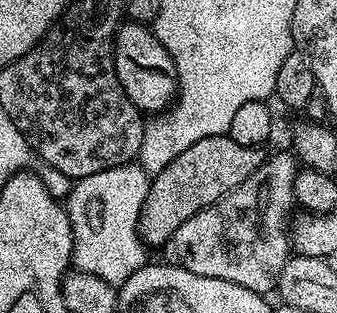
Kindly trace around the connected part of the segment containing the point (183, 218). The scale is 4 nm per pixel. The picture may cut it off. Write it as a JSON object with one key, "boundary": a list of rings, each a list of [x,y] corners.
{"boundary":[[[228,134],[199,138],[195,146],[187,146],[187,150],[183,150],[183,154],[175,158],[175,162],[171,162],[149,181],[149,193],[143,202],[143,210],[139,214],[139,226],[137,227],[141,239],[149,246],[153,244],[164,246],[171,238],[171,234],[175,234],[175,230],[179,230],[179,226],[187,222],[187,218],[199,214],[199,210],[211,206],[216,200],[226,196],[232,188],[239,186],[247,178],[251,178],[251,174],[255,174],[255,170],[259,170],[259,166],[267,159],[266,153],[263,154],[261,151],[260,147],[239,146],[239,142],[235,142]]]}

